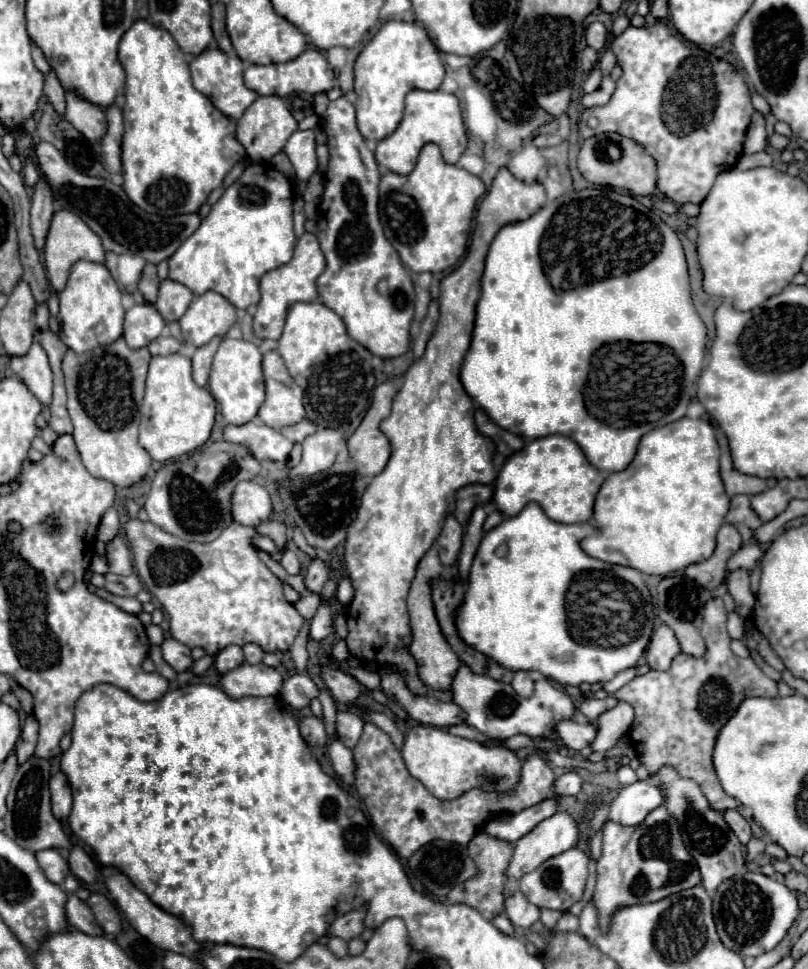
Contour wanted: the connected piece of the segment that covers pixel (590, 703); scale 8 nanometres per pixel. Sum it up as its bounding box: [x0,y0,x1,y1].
[579,696,617,720]

